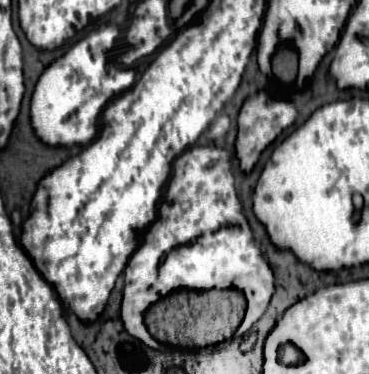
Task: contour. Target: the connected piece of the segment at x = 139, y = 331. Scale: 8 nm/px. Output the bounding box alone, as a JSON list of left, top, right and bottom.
[121,144,275,350]

